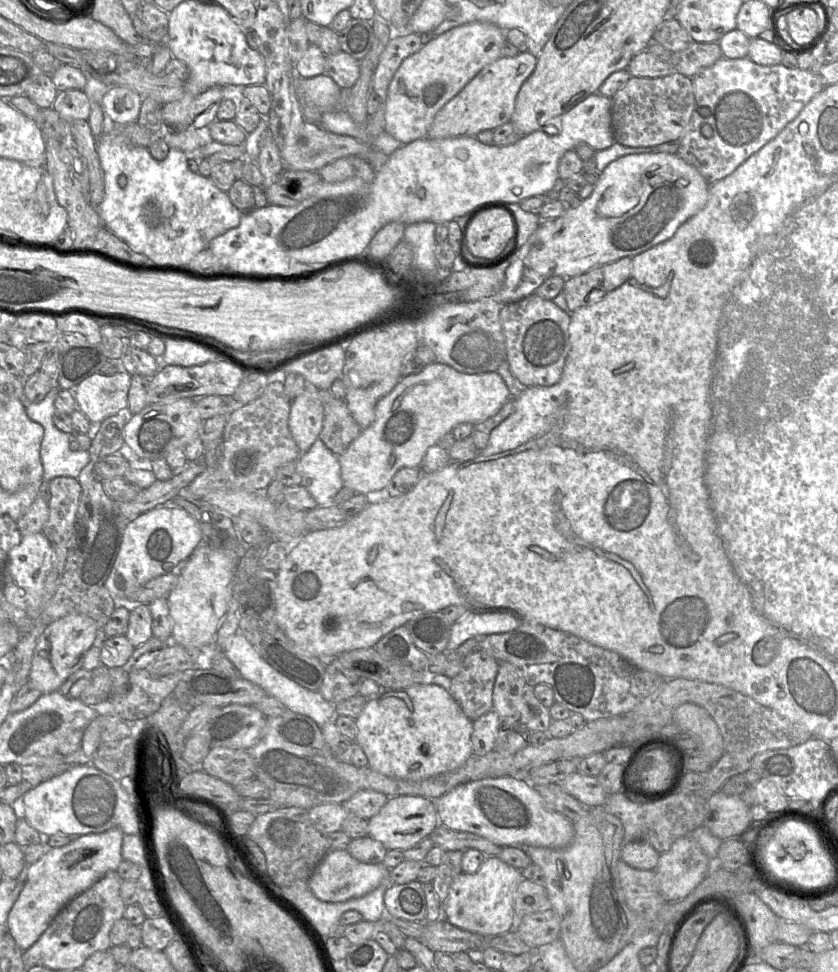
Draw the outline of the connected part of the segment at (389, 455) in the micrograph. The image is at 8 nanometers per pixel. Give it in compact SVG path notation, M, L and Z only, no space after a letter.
M434 362L420 372L402 378L396 387L379 400L374 423L339 456L341 477L345 487L356 494L368 495L370 502L383 499L383 492L394 475L403 468L420 467L427 450L462 423L480 423L494 415L512 398L508 388L497 372L464 374L452 367Z

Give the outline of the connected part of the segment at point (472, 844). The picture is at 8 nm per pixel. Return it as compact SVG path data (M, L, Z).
M439 825L429 838L432 839L436 847L440 847L444 851L465 851L474 848L483 852L486 856L497 856L503 849L503 847L473 833L454 831L443 825Z

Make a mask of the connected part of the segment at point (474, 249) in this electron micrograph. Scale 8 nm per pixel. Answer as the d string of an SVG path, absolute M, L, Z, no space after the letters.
M492 209L478 215L469 225L459 254L469 264L498 257L507 248L517 229L513 215Z

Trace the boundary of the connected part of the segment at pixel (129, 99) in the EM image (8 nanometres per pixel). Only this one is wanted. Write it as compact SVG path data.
M111 86L104 95L101 106L104 112L103 132L113 132L118 127L137 122L141 97L129 87Z

